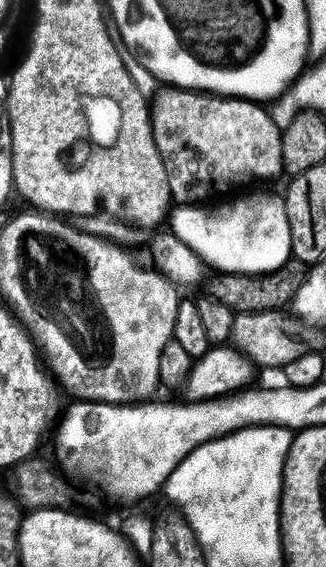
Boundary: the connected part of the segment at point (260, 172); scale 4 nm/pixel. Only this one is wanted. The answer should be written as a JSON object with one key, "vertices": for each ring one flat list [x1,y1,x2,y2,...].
{"vertices":[[164,88,155,95,150,109,154,140,158,144,162,164,166,164,166,176,170,180,173,203,196,208,201,204,211,203,208,201,219,194,228,194,231,190,240,190,243,186,254,185,255,182,272,182,284,174,284,136,279,124,272,119,271,113,263,105,242,98]]}

